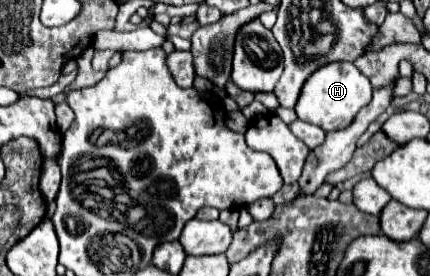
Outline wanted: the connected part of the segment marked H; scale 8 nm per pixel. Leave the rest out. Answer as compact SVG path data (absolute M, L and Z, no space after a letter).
M334 62L318 68L318 72L314 72L310 80L306 80L302 96L296 104L296 114L304 122L320 126L324 132L334 132L348 128L354 122L360 108L364 108L370 102L370 98L370 80L366 80L366 76L352 62Z

